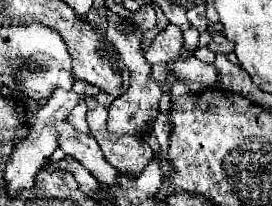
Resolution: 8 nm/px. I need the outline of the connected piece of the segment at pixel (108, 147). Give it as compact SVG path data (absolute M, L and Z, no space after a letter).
M88 97L88 125L92 137L98 141L102 147L102 153L106 161L116 167L120 173L134 173L138 175L152 159L152 147L140 139L138 135L114 135L106 127L106 115L108 109L102 107L94 97Z

